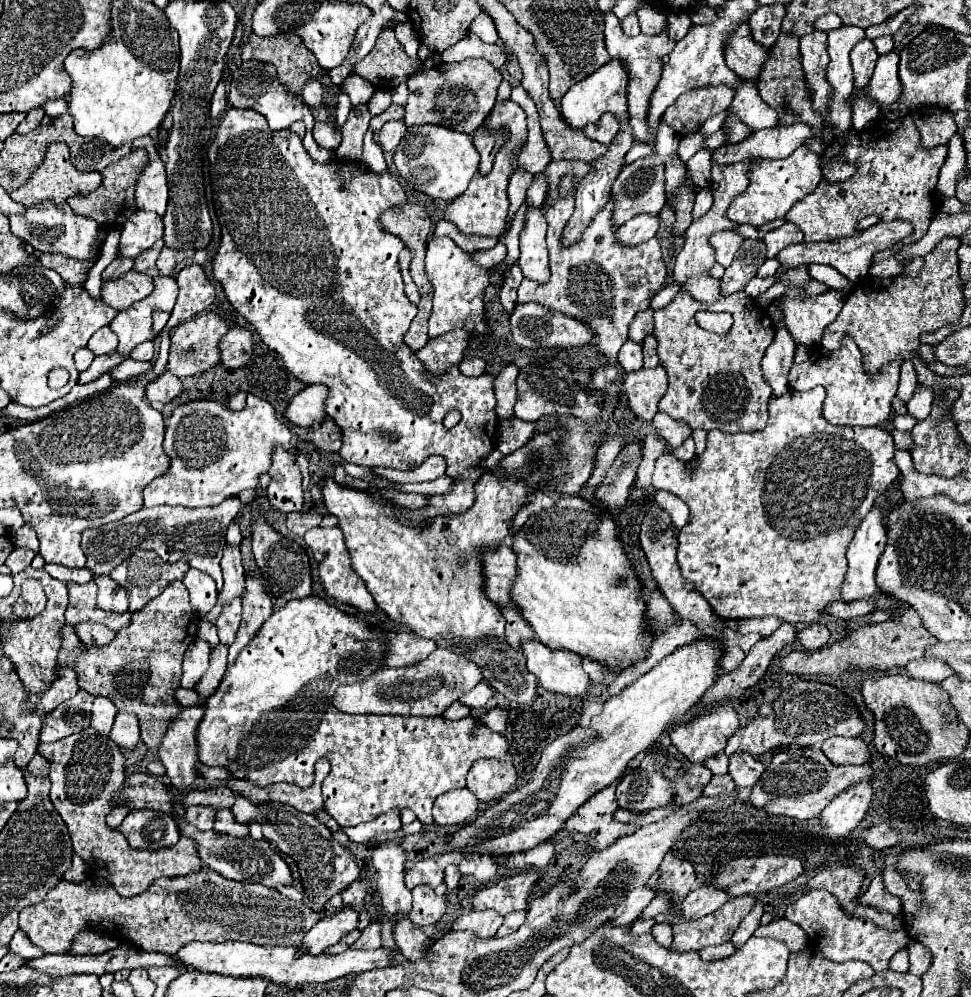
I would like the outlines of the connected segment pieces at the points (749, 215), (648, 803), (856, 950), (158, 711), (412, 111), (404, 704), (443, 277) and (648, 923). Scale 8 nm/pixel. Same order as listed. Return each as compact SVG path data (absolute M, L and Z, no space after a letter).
M798 147L786 159L754 161L750 163L750 169L748 169L748 189L736 195L736 199L732 199L726 215L728 219L740 225L748 223L752 227L762 227L764 223L784 217L792 209L792 205L798 203L808 193L812 193L820 181L822 181L820 157L812 153L808 147Z
M654 743L646 751L640 767L628 771L624 779L618 783L618 807L628 811L652 811L656 807L684 805L702 795L702 789L710 781L710 777L712 773L704 765L688 763L688 759L674 745L664 747L662 743Z
M806 891L804 895L800 895L798 899L794 899L786 911L784 917L790 919L792 923L800 925L808 939L812 939L818 949L824 953L824 957L832 959L832 961L864 961L868 963L874 971L886 971L888 969L888 961L892 959L892 955L900 949L904 949L908 945L908 931L906 929L898 929L898 931L888 931L884 927L874 925L872 921L860 919L860 917L852 917L848 915L836 897L832 897L828 891Z
M174 581L170 583L162 595L158 595L156 599L152 599L142 611L138 611L132 617L132 623L128 627L124 627L122 631L118 631L118 637L98 649L88 649L84 659L76 661L76 675L78 675L78 683L80 689L88 691L94 697L108 697L120 711L132 711L138 715L140 721L140 737L148 747L158 747L162 741L162 735L168 729L168 723L172 721L172 717L182 709L176 701L174 701L174 691L180 687L180 679L182 679L182 657L186 647L196 639L198 635L198 623L200 623L200 615L196 615L196 611L192 611L190 599L188 599L188 589L184 587L182 581Z
M464 59L458 63L438 63L436 67L412 75L408 79L408 101L404 123L412 125L440 125L462 133L474 133L476 127L488 117L496 101L496 89L502 81L498 69L484 59Z
M436 649L432 651L432 655L428 655L428 659L422 659L416 665L408 665L408 667L382 667L382 671L376 671L372 675L368 675L362 683L356 685L340 685L334 693L334 707L340 709L342 713L374 713L374 715L420 715L420 717L432 717L432 715L442 715L446 711L448 705L452 705L456 699L460 699L460 695L464 695L466 691L470 691L476 683L482 681L482 669L472 663L470 659L466 659L460 653L452 653L450 649Z
M432 237L426 253L426 273L434 287L432 315L428 319L428 335L438 337L454 329L468 331L468 347L482 349L482 337L488 331L484 321L484 291L490 283L488 269L476 265L470 253L462 251L450 237Z
M640 917L640 919L636 919L636 921L634 921L634 925L632 925L632 935L636 935L636 937L638 937L638 935L648 933L648 931L654 927L654 923L656 923L654 919L642 919L642 917Z

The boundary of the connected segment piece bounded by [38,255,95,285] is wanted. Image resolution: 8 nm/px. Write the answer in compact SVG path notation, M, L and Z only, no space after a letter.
M40 255L40 265L54 269L56 273L60 273L62 279L66 279L68 283L74 285L84 285L86 277L88 277L88 269L90 269L95 260L88 262L80 261L80 259L72 259L66 255Z

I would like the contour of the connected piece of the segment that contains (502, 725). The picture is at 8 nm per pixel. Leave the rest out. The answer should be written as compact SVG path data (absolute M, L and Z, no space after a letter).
M496 707L496 709L490 709L488 713L484 713L482 717L478 717L476 721L478 721L480 725L496 731L496 733L504 733L504 729L506 729L506 713L508 713L506 709Z

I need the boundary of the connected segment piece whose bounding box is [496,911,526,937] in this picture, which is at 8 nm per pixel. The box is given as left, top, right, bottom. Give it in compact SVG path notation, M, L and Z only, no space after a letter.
M516 911L516 913L510 913L504 917L504 925L498 929L498 937L504 937L504 935L510 935L514 931L518 931L518 927L524 923L526 919L526 911Z

